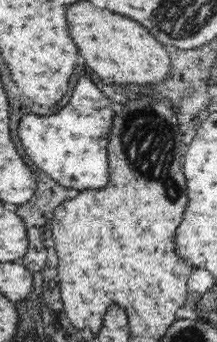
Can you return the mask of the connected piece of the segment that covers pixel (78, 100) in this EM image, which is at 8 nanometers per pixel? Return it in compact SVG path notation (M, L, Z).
M81 77L73 87L71 101L61 111L49 117L25 115L17 125L16 142L22 153L59 185L75 191L105 187L109 181L107 139L113 117L109 103L89 77Z

